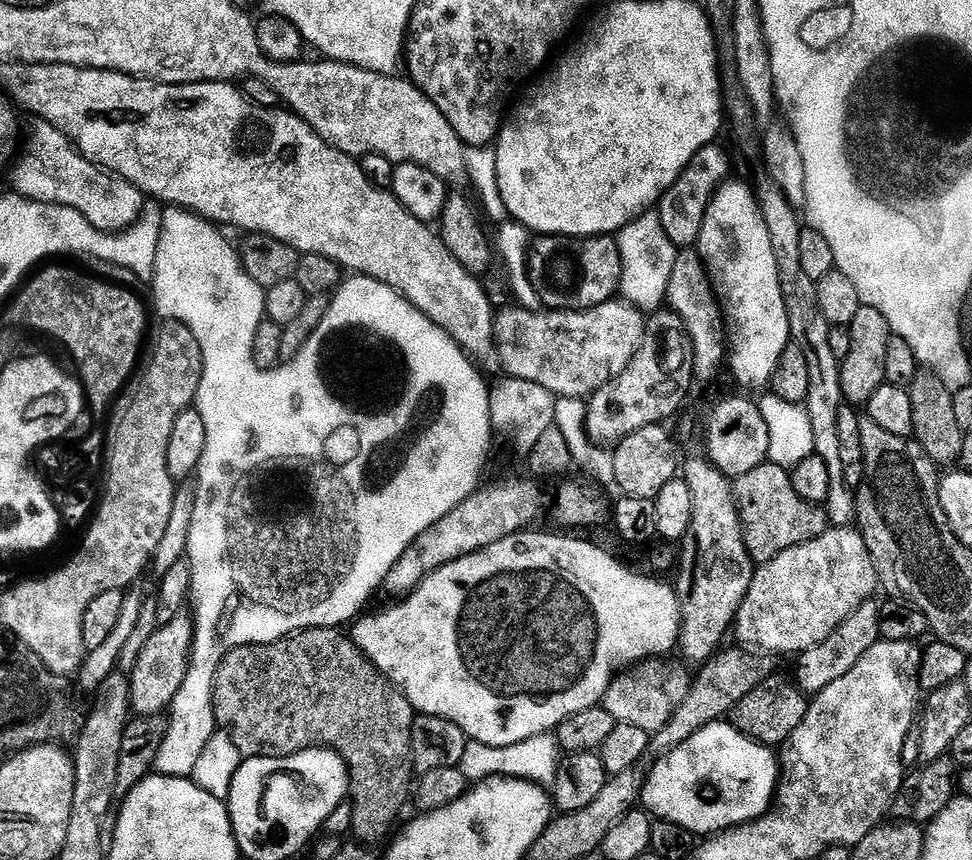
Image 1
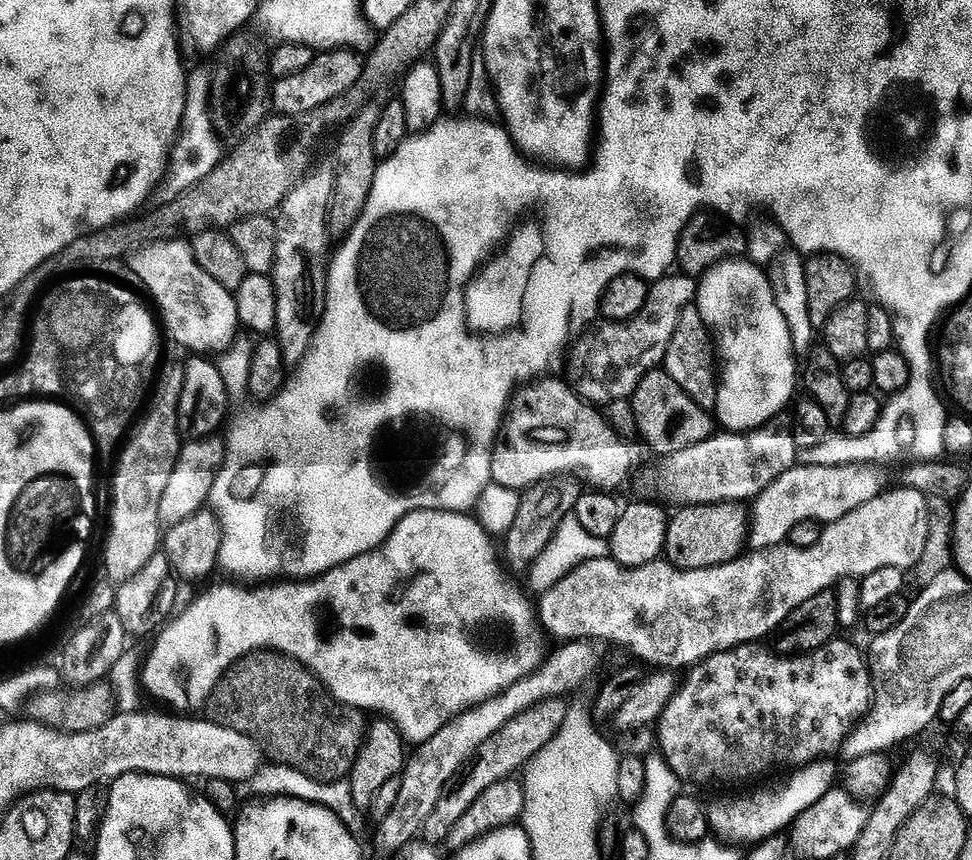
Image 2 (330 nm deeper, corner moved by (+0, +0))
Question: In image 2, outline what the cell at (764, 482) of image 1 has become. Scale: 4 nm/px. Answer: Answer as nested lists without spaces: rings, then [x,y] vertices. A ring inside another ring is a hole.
[[[740,502],[696,504],[681,507],[677,511],[680,513],[677,516],[673,515],[668,521],[668,533],[664,547],[664,556],[667,562],[682,571],[694,571],[739,561],[745,555],[744,548],[746,549],[748,544],[748,533],[750,531],[750,512],[747,507],[744,507],[745,505]]]

